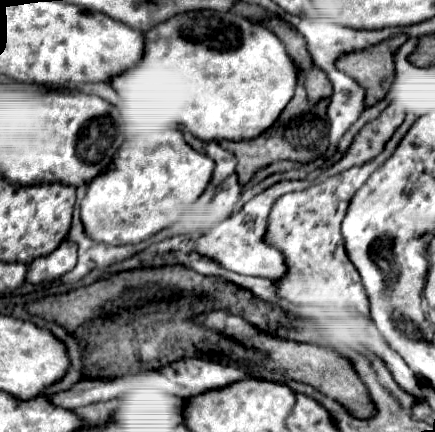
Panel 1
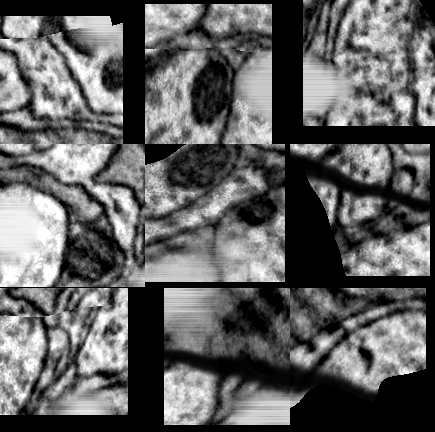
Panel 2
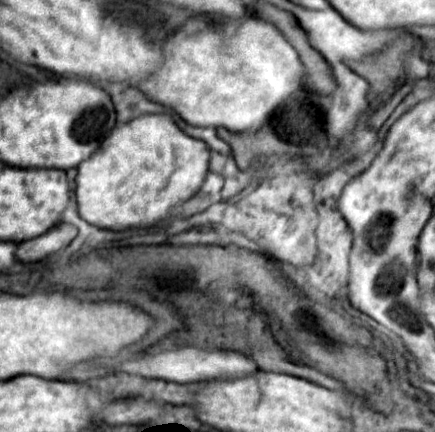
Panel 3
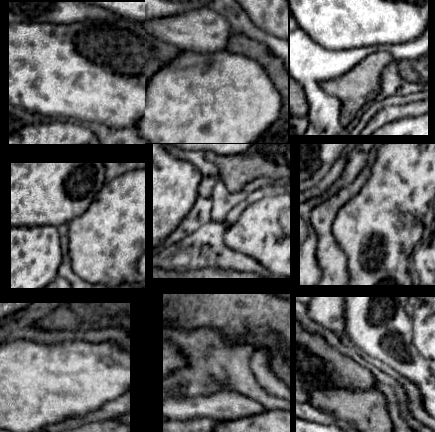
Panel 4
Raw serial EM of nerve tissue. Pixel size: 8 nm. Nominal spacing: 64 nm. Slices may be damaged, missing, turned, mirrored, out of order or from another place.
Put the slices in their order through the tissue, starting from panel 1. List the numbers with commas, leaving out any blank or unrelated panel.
1, 2, 3, 4

